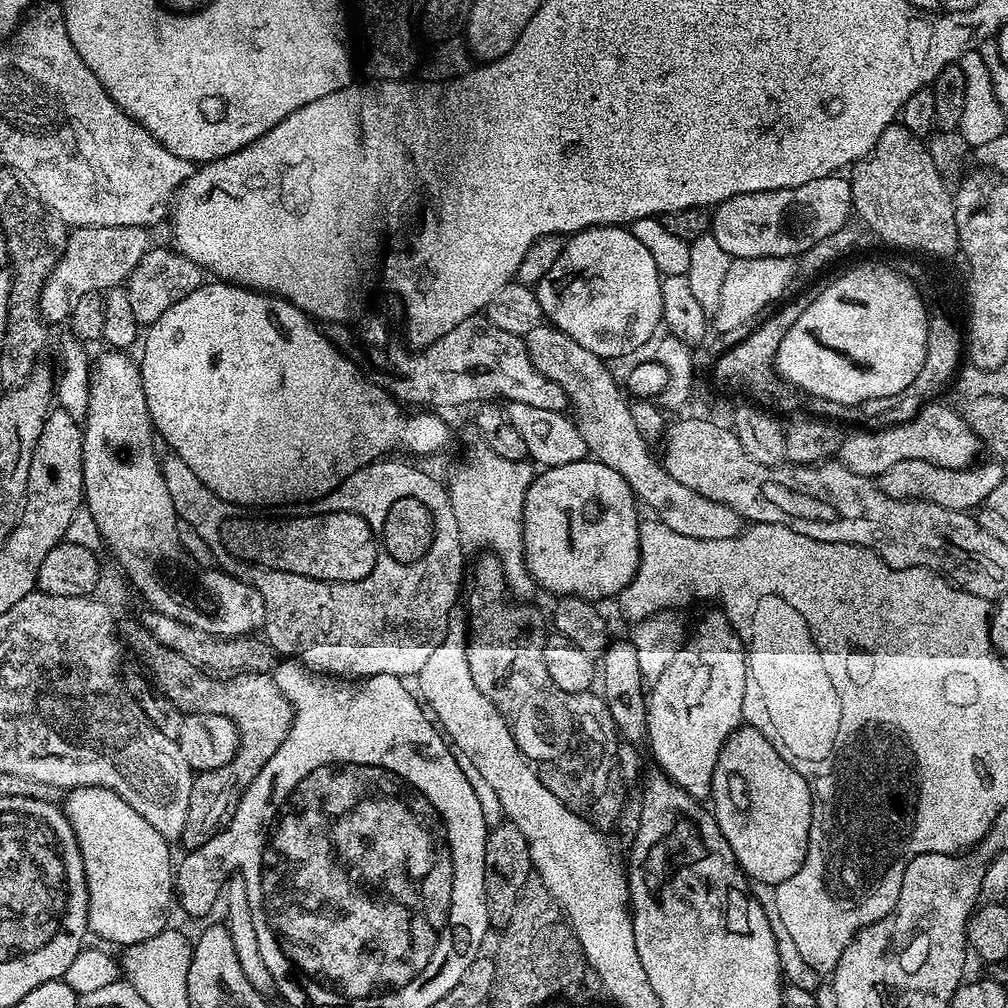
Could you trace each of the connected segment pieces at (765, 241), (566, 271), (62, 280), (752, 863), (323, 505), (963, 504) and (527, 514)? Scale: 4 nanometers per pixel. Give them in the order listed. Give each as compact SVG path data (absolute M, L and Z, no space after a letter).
M843 175L814 178L814 182L806 182L806 186L758 194L738 194L734 198L723 200L722 203L715 205L712 212L710 234L718 238L718 246L722 246L722 250L726 250L728 256L738 260L763 256L800 258L818 242L822 242L822 238L833 236L847 222L852 207L852 186Z
M611 224L601 228L587 228L582 232L574 232L567 237L562 250L562 258L558 258L558 262L554 262L554 270L550 270L550 274L546 274L546 278L542 278L542 282L535 285L534 291L538 302L542 306L544 319L547 323L551 324L553 328L562 330L562 334L574 338L574 342L578 342L578 346L586 346L586 350L590 350L590 354L601 358L609 358L608 356L628 356L631 352L638 351L655 334L656 327L658 329L661 327L664 318L662 314L661 279L658 266L654 266L654 257L650 255L650 250L646 250L646 246L642 246L642 242L638 242L638 238L634 238L634 234L627 227Z
M138 226L72 228L62 258L58 258L54 270L50 270L50 278L46 278L46 286L42 286L40 316L49 325L63 325L82 294L119 289L127 281L134 266L142 262L142 254L148 252L148 232L147 227Z
M741 726L728 739L714 770L710 811L745 876L758 883L777 885L786 882L786 878L794 878L806 858L812 821L812 791L795 763L765 736L756 728Z
M381 458L374 464L367 464L360 468L350 478L341 482L340 487L328 493L327 496L315 501L317 513L353 512L370 523L372 512L378 508L376 496L448 496L447 487L439 484L428 472L415 468L412 464L403 464L396 458Z
M907 460L890 466L890 470L882 470L882 474L875 477L875 481L882 494L888 494L890 498L921 500L955 512L968 512L979 509L987 501L990 490L994 490L994 486L998 486L998 482L1006 478L1005 465L991 463L977 462L970 468L943 468L930 462Z
M591 458L566 466L544 468L533 479L524 499L524 560L537 585L554 596L576 596L601 602L624 591L633 580L640 561L640 517L638 502L622 474Z

